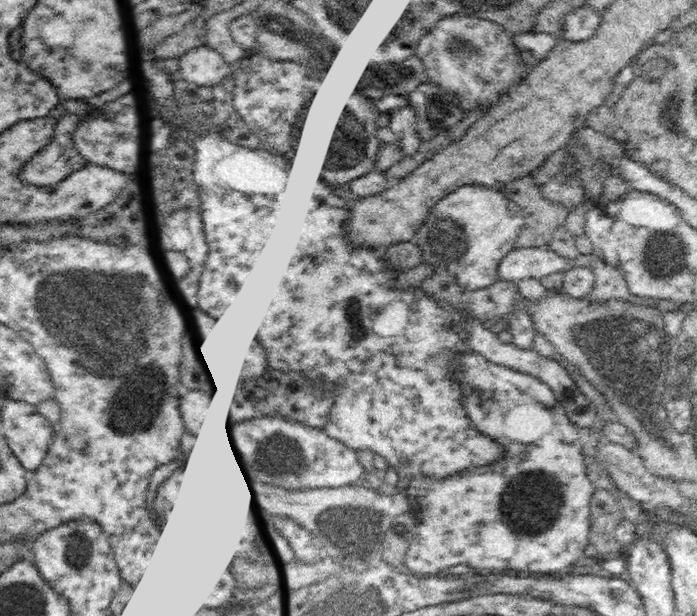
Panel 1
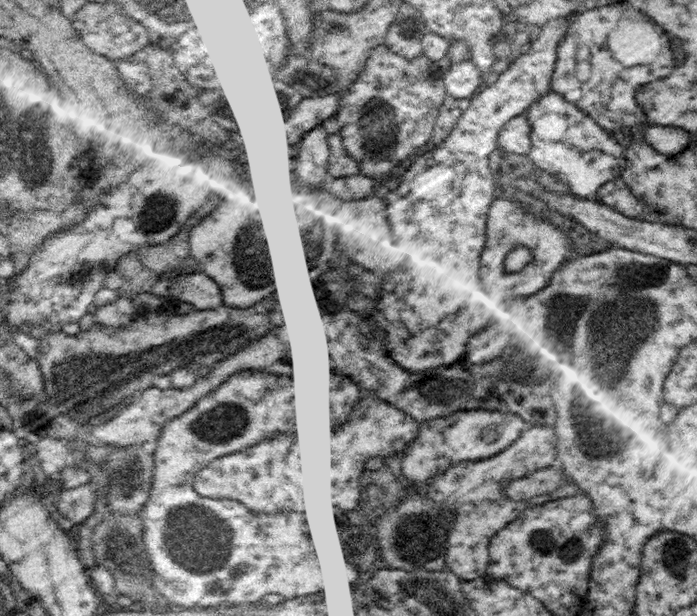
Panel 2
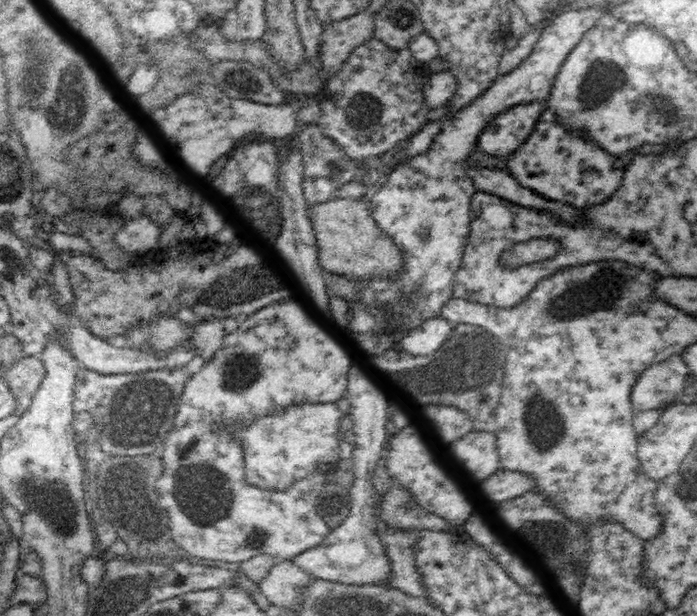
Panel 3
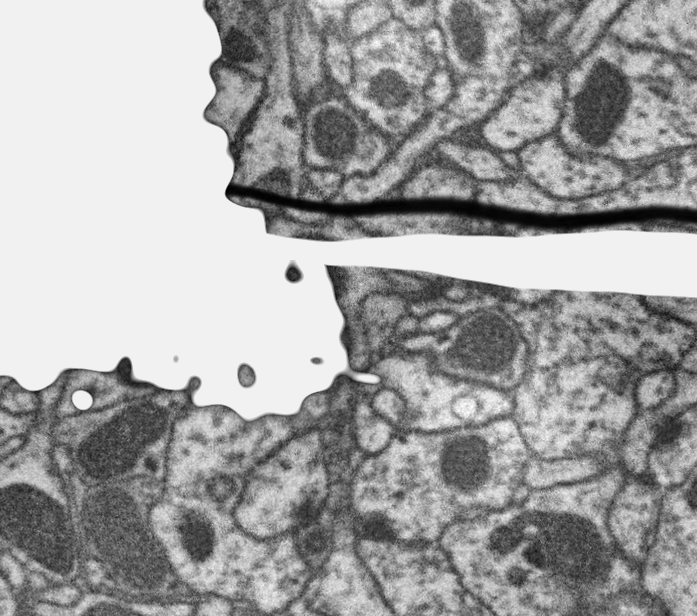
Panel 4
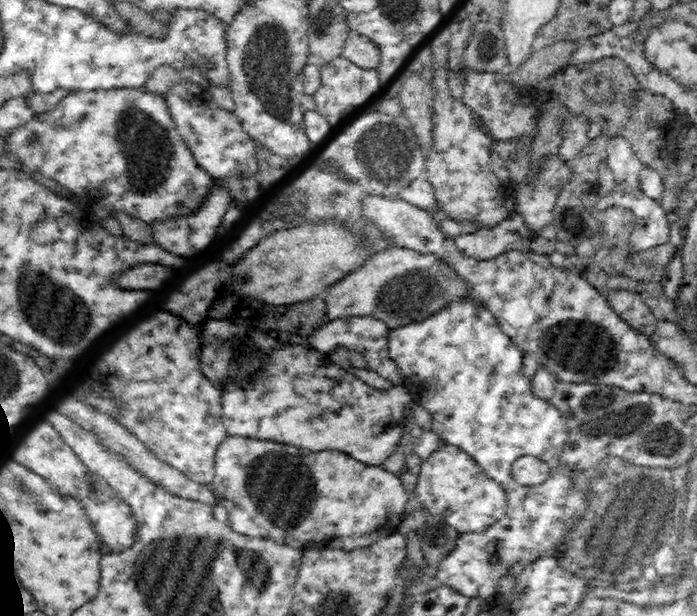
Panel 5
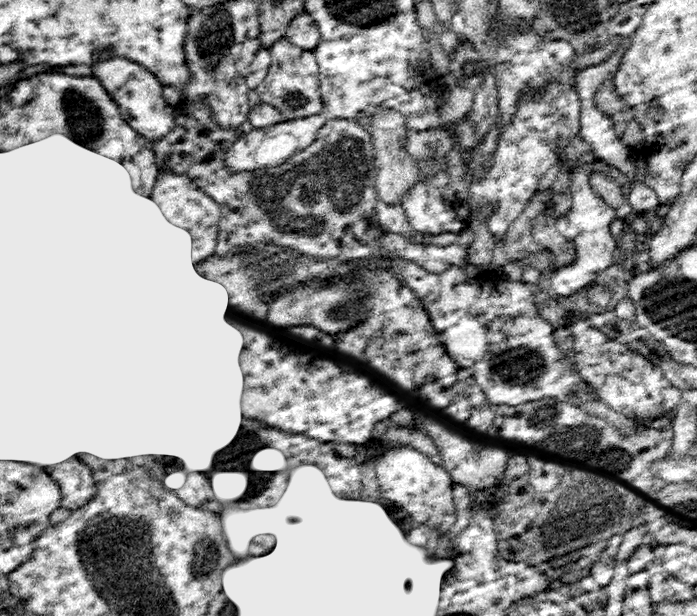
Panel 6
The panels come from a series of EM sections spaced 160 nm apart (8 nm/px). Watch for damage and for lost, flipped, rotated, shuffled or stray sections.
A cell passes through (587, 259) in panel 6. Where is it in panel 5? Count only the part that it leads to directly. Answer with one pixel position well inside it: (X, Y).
(651, 227)

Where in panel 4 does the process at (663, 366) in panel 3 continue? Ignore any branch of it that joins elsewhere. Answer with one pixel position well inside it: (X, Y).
(654, 389)

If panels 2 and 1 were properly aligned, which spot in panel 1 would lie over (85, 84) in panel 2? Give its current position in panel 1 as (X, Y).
(602, 65)

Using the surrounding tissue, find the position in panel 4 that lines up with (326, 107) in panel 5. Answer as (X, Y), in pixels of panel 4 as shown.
(419, 71)

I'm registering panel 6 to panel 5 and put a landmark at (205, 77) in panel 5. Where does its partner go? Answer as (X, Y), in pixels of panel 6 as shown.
(154, 56)

